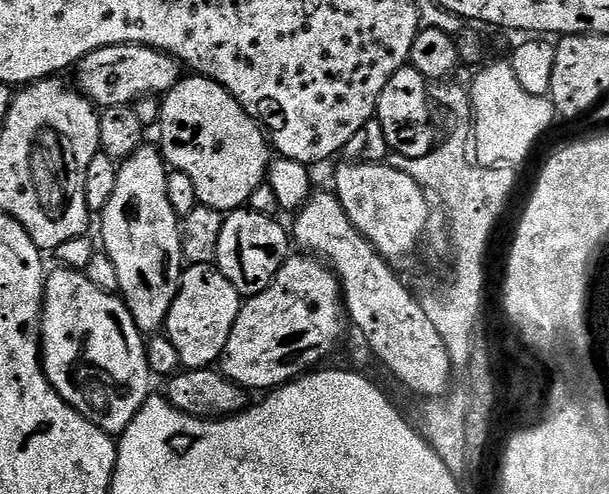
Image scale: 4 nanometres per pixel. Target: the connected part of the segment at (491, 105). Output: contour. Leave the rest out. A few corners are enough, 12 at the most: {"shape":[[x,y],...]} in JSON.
{"shape":[[511,62],[470,86],[478,161],[517,165],[554,120]]}

